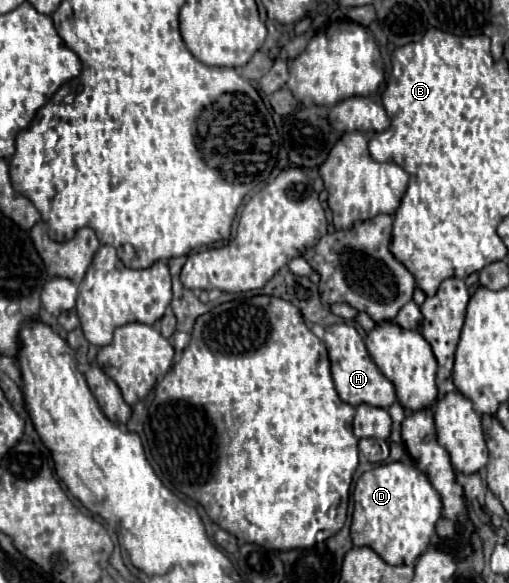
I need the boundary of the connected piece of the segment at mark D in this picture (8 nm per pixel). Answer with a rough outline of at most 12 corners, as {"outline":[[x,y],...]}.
{"outline":[[387,462],[353,490],[353,546],[413,566],[441,496],[413,464]]}

